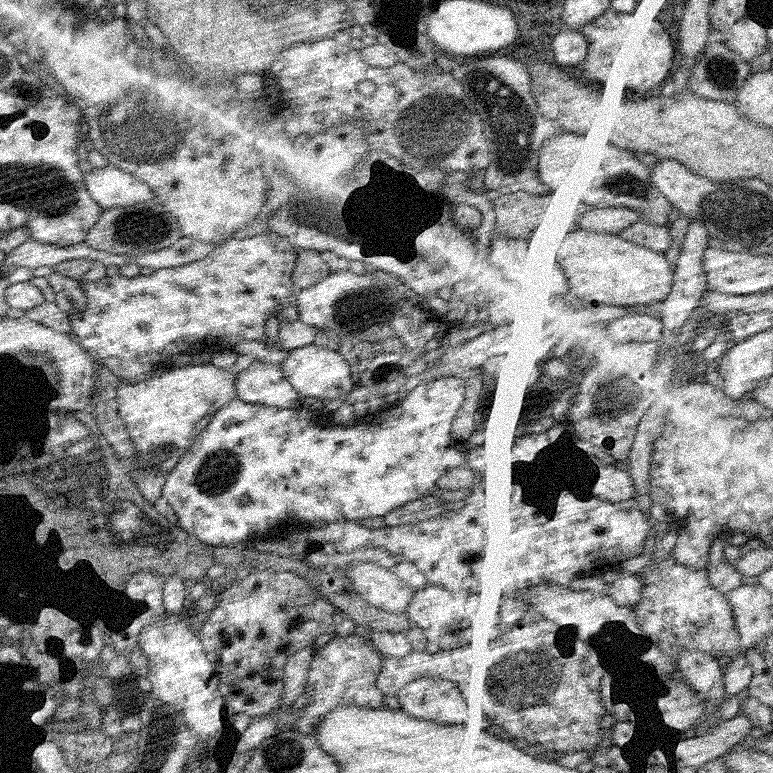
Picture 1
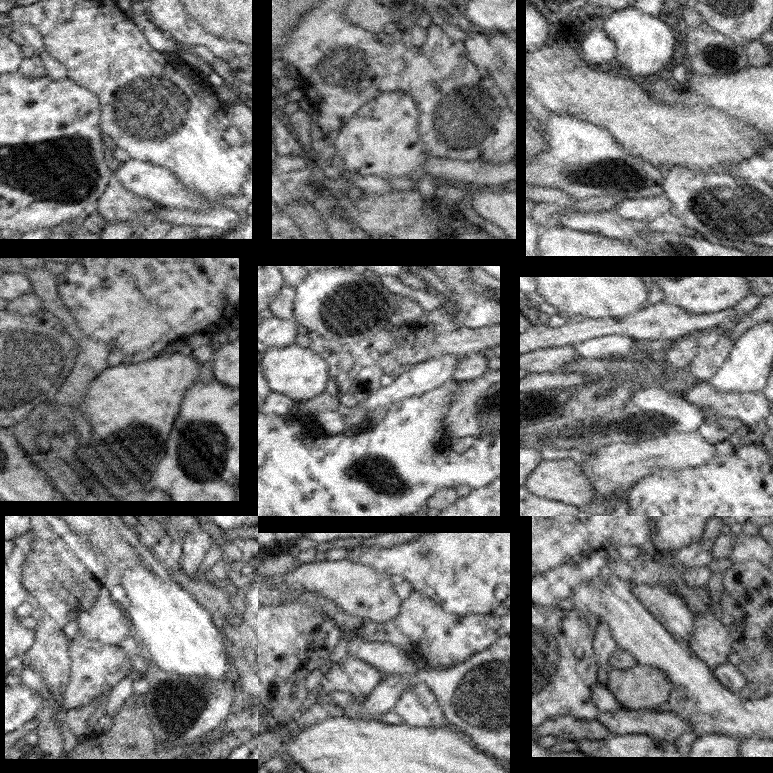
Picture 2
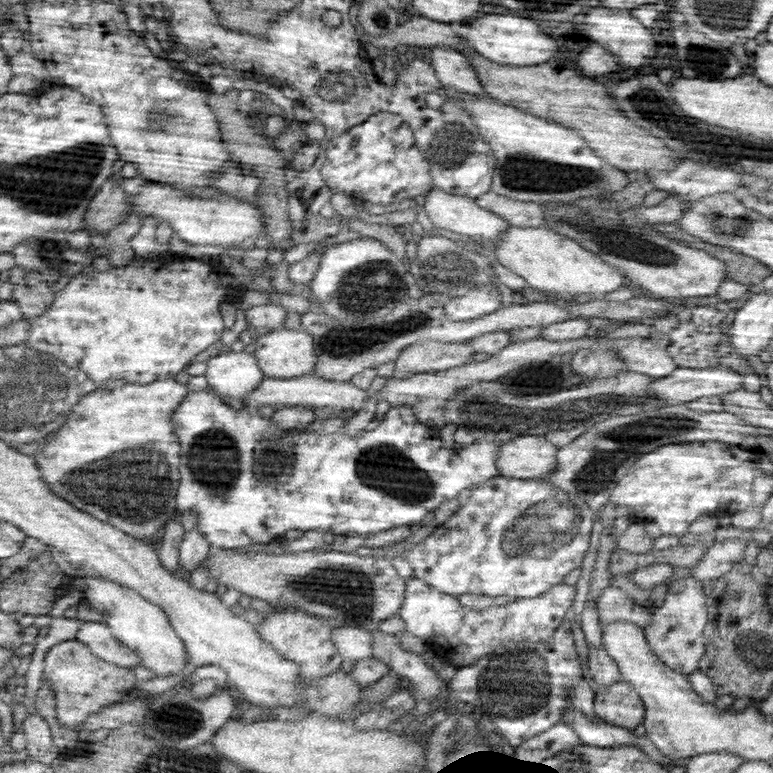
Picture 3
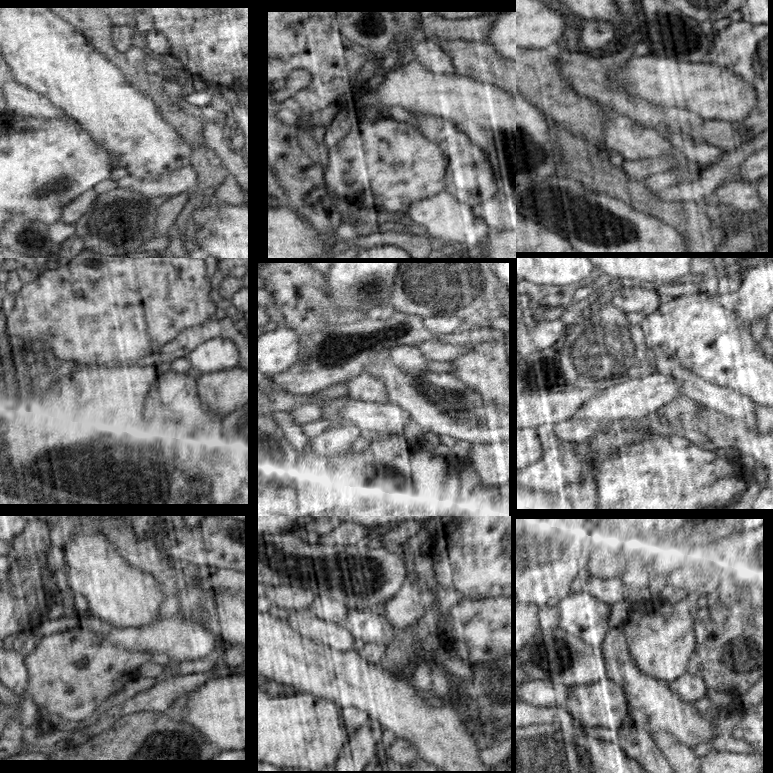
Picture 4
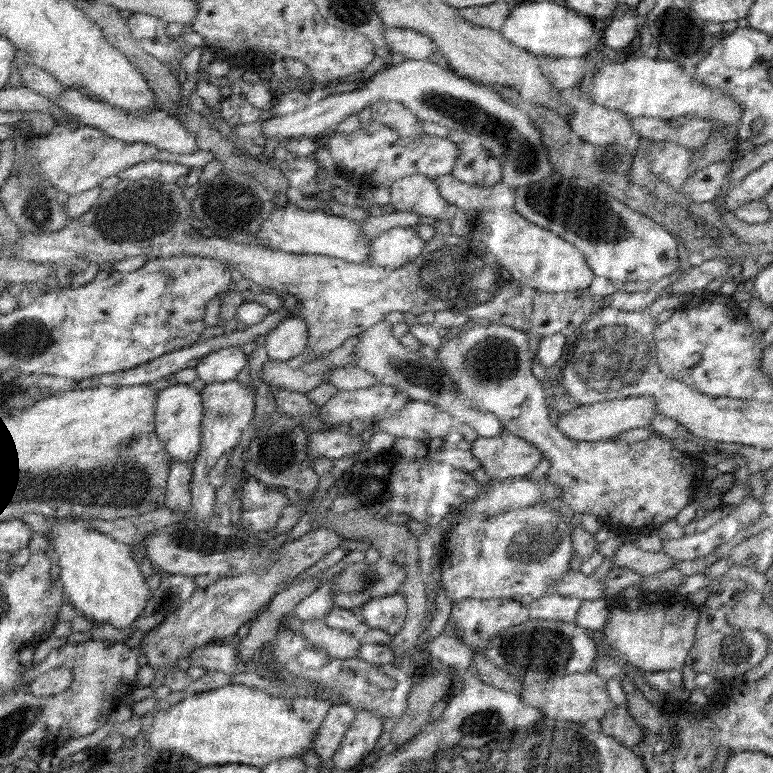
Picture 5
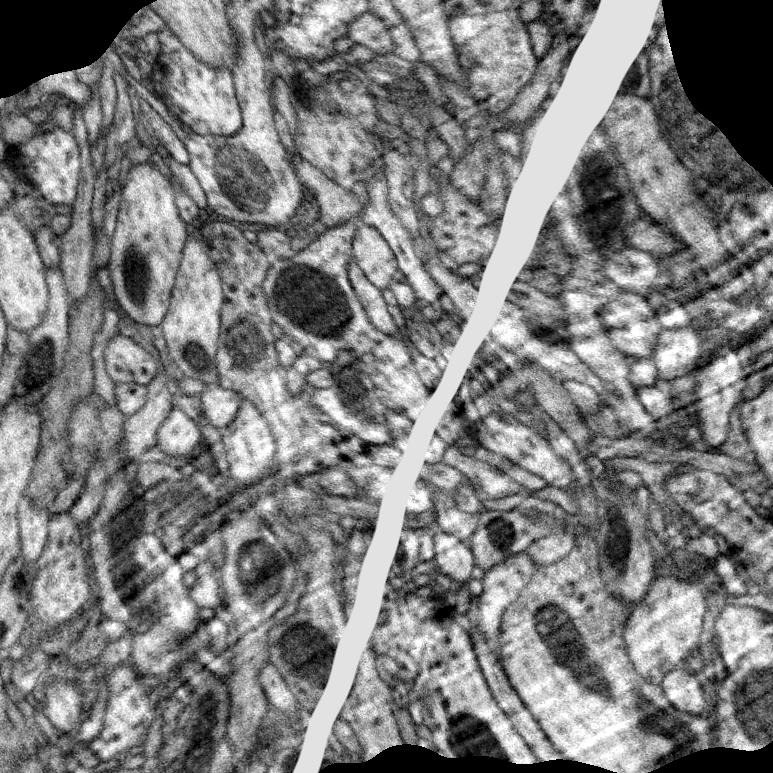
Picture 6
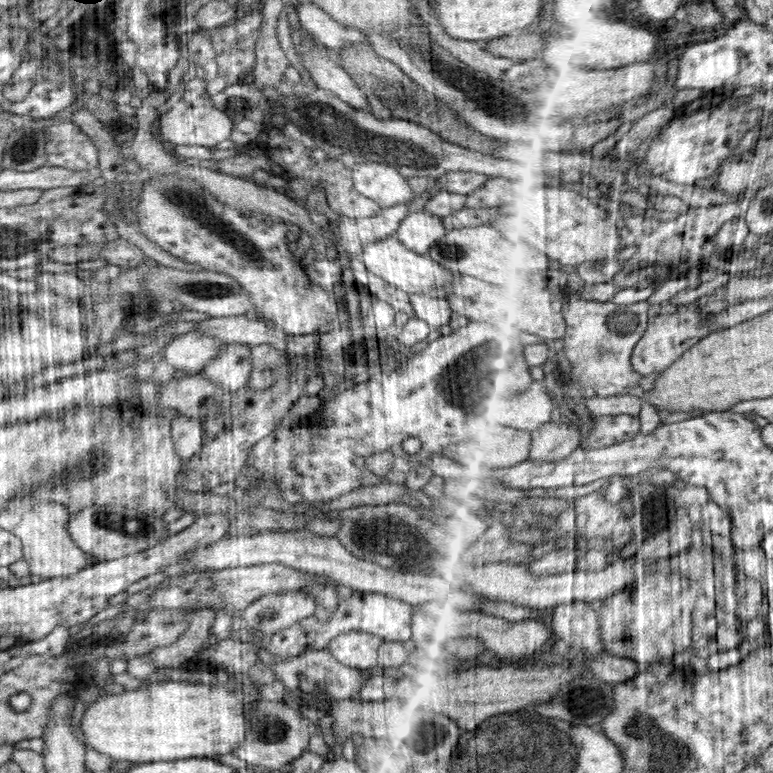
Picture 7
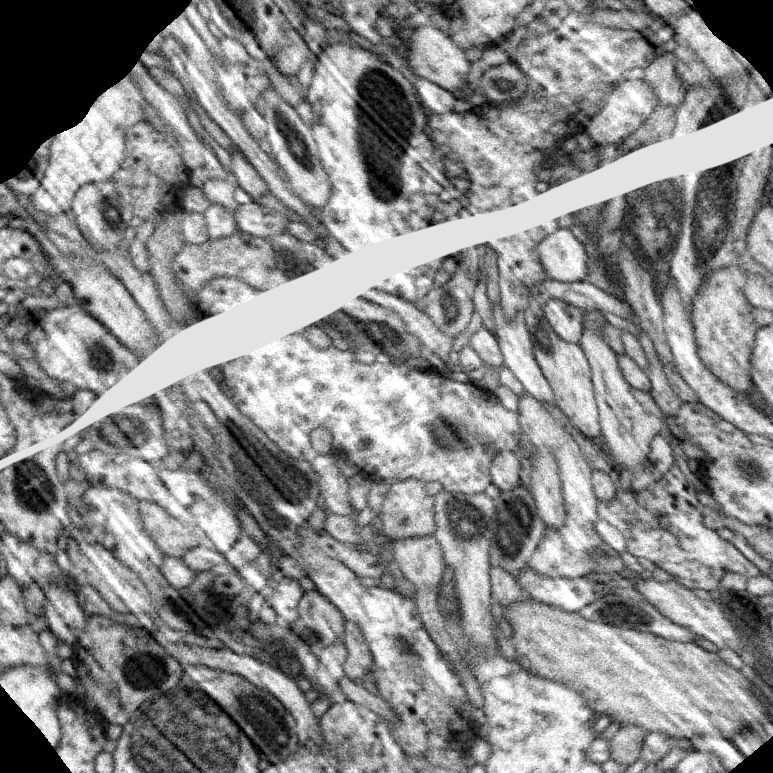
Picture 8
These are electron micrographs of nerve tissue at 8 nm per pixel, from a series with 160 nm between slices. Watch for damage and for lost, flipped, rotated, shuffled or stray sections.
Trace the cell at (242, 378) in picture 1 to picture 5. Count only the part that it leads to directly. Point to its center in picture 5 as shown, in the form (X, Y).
(221, 365)

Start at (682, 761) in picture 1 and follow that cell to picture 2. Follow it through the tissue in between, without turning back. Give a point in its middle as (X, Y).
(666, 726)

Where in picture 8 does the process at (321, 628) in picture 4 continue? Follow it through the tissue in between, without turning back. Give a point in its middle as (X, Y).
(172, 536)

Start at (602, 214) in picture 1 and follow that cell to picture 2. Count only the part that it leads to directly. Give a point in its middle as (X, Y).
(648, 208)

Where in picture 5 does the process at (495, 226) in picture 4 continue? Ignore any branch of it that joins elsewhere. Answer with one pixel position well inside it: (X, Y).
(498, 197)

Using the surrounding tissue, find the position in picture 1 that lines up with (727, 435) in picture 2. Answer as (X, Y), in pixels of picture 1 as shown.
(732, 419)

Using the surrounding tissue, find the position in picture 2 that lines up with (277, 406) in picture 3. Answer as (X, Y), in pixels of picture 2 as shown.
(267, 413)

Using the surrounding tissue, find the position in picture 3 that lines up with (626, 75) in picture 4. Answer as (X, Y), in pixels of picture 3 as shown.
(644, 93)

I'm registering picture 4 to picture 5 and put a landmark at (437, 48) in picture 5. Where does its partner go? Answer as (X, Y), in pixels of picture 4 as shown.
(439, 58)

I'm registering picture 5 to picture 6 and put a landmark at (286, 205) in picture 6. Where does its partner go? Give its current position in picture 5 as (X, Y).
(578, 388)

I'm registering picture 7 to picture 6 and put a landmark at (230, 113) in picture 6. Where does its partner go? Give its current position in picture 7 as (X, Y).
(655, 361)

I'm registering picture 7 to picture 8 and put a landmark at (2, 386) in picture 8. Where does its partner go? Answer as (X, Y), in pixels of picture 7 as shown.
(154, 676)

